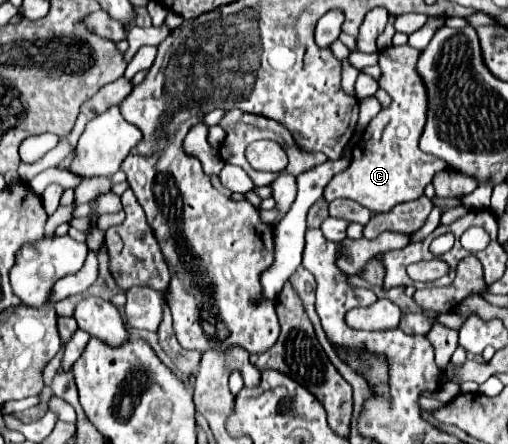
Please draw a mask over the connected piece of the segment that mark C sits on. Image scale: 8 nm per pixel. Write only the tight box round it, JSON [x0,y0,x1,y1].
[323,45,449,213]

